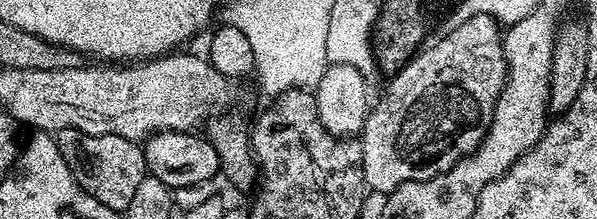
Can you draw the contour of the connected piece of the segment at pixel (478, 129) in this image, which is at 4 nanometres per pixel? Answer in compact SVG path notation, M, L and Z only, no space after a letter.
M476 16L470 20L465 20L461 24L450 27L450 32L446 34L442 40L437 40L429 49L417 52L412 60L407 61L398 73L388 77L385 93L368 109L368 116L365 124L362 126L359 139L361 149L363 150L363 174L365 175L365 183L374 192L384 192L386 194L394 192L400 184L406 184L412 180L430 180L436 176L440 176L442 172L451 170L451 166L455 166L459 161L477 151L477 147L483 142L483 138L487 134L487 130L493 121L493 111L495 110L495 102L499 98L499 94L503 90L507 79L507 65L505 62L505 41L503 39L503 28L500 23L492 16Z

